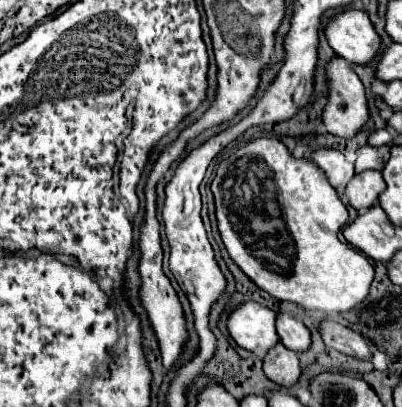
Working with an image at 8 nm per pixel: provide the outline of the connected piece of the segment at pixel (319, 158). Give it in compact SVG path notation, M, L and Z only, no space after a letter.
M317 149L311 153L311 159L325 171L331 187L343 195L349 179L355 175L353 165L345 159L345 155L333 149Z

